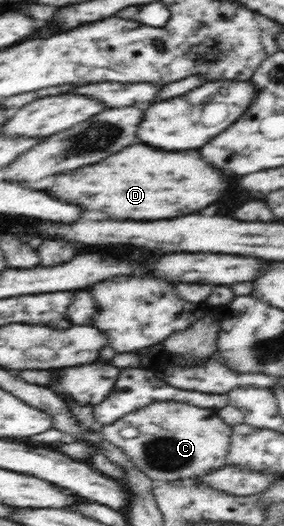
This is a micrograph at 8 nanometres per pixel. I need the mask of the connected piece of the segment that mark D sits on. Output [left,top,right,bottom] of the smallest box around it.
[45,143,229,221]

